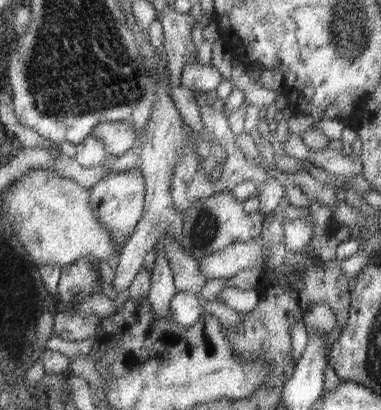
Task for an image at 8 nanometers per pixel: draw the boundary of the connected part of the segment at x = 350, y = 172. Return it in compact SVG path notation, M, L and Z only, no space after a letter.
M324 148L323 150L310 149L308 161L312 161L316 167L320 167L329 175L342 176L344 179L352 179L363 174L363 159L361 157L346 156L340 150Z

